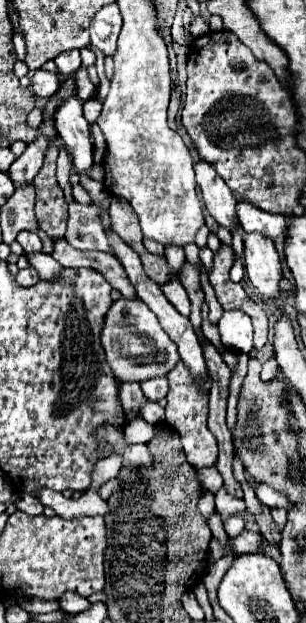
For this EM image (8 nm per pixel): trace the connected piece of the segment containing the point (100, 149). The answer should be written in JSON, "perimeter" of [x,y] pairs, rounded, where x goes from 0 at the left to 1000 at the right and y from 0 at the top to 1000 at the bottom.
{"perimeter":[[[307,197],[301,201],[301,210],[307,210],[307,223],[314,223],[314,233],[307,233],[307,258],[314,262],[333,262],[340,252],[346,252],[346,226],[340,226],[340,217],[327,210],[327,204]]]}

